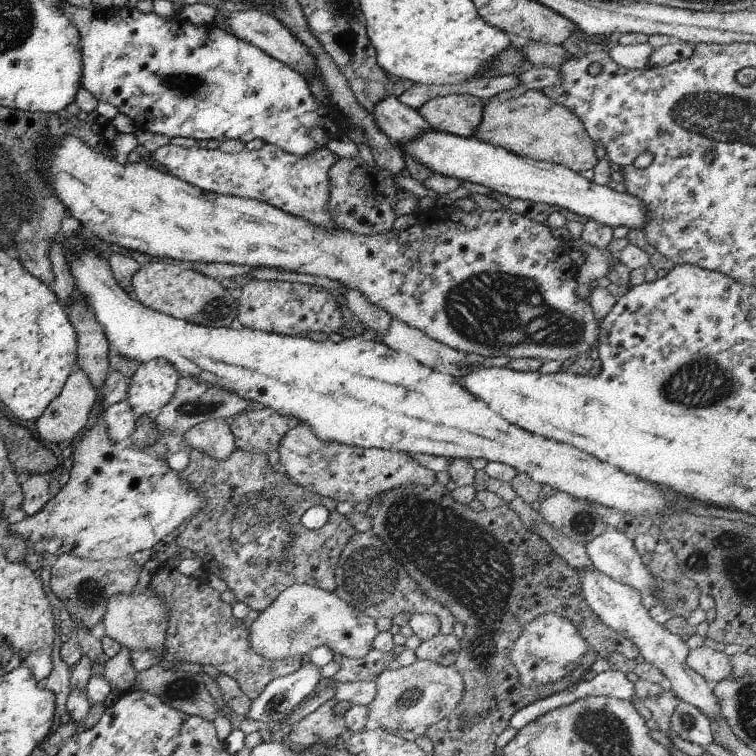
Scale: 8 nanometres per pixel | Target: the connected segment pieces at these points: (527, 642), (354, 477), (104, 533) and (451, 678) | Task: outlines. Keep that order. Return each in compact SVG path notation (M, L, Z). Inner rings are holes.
M528 624L524 634L516 640L512 648L511 661L515 664L521 682L528 686L541 686L560 680L582 662L588 650L584 638L572 624Z
M304 422L283 436L277 451L286 473L300 488L308 494L318 493L321 497L328 497L336 502L368 502L384 490L410 483L430 486L435 482L435 472L420 466L407 453L318 440L312 435L310 426Z
M102 418L98 419L96 425L90 430L86 437L80 441L80 439L75 439L74 444L76 444L77 448L73 453L73 458L75 460L72 470L67 473L63 486L54 496L54 498L50 499L46 506L35 515L26 515L22 521L9 524L8 530L10 530L11 534L17 536L18 538L23 538L27 542L28 551L32 553L38 552L38 554L54 554L55 556L60 555L72 555L74 557L78 557L79 559L90 559L90 560L114 560L114 558L126 558L130 555L133 555L135 552L139 550L146 550L152 548L155 544L158 544L160 540L166 538L170 532L174 532L176 527L180 526L184 520L188 520L190 517L197 515L197 512L207 505L207 501L201 496L198 495L196 491L189 491L187 487L194 487L192 485L184 485L180 478L178 478L178 471L171 469L168 466L166 460L162 458L158 458L154 455L150 455L140 448L136 448L134 446L125 449L123 451L118 451L115 449L115 444L109 441L109 436L105 427L105 423Z
M420 659L407 667L383 670L375 682L377 695L368 705L369 718L376 719L389 733L418 730L418 734L426 734L429 727L454 712L465 689L461 674L453 666L443 667L440 663Z

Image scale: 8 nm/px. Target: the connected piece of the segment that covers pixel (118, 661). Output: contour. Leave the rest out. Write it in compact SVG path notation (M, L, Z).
M122 646L121 652L109 658L104 664L103 677L108 681L111 688L116 690L116 696L121 696L135 688L137 672L132 666L130 650Z

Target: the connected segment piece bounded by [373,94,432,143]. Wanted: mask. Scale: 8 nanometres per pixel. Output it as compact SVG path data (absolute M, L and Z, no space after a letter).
M394 94L386 95L375 104L373 115L381 132L398 143L432 129L417 109L404 105Z

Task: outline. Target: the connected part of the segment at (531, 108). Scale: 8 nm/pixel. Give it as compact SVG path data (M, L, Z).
M518 86L504 90L489 100L485 100L481 123L475 128L474 136L484 142L504 147L510 152L531 159L555 162L571 168L574 172L590 174L591 168L596 166L598 158L594 153L595 142L588 136L587 130L580 118L562 103L552 100L540 90L527 89Z

